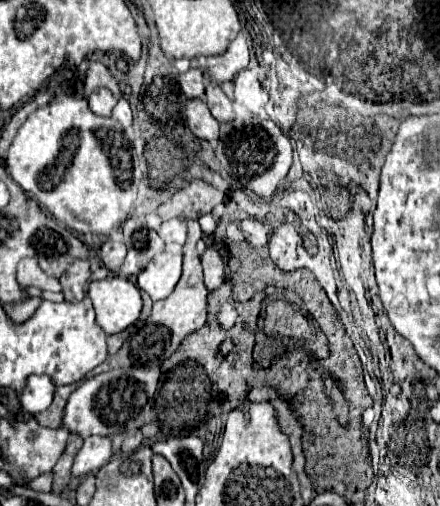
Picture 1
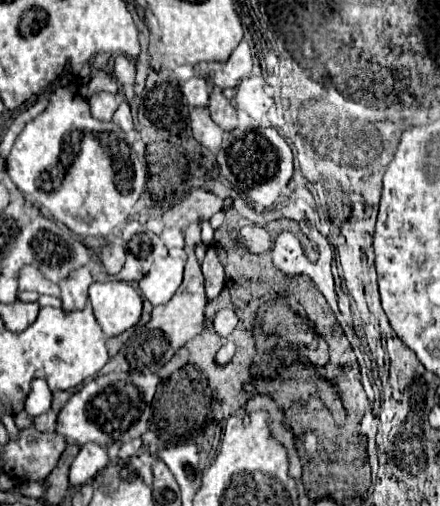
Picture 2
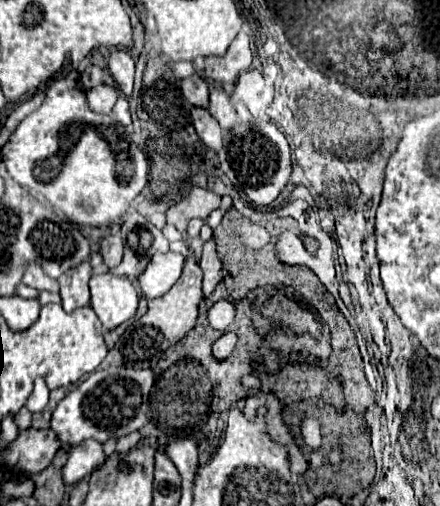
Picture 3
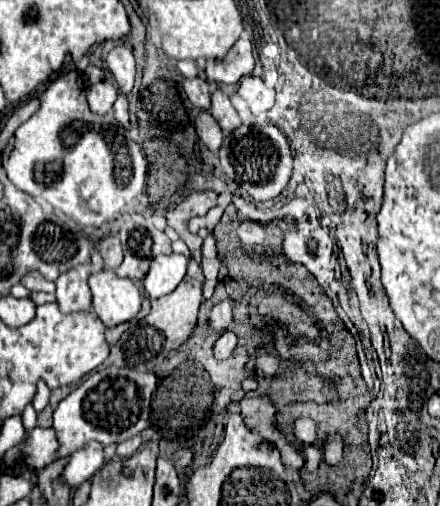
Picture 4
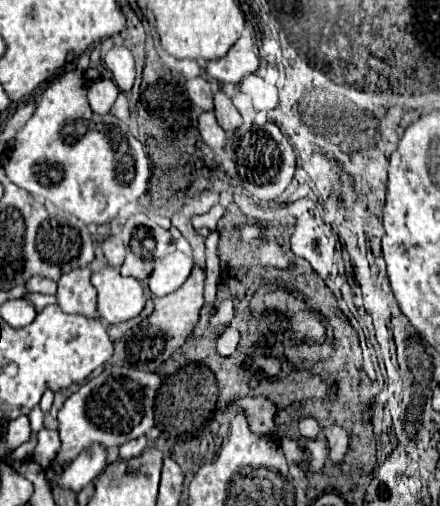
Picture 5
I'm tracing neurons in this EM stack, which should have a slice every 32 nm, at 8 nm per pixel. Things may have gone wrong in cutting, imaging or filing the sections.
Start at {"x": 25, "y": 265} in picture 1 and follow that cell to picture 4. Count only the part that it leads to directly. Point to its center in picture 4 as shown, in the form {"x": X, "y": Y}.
{"x": 34, "y": 280}

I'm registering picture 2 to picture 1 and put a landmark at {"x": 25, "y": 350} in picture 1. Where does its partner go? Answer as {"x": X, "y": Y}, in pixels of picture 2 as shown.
{"x": 25, "y": 354}

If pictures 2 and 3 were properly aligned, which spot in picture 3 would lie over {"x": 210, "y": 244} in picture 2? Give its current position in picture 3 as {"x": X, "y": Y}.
{"x": 209, "y": 239}

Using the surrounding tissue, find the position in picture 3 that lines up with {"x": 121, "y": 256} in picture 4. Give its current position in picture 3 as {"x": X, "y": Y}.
{"x": 121, "y": 255}

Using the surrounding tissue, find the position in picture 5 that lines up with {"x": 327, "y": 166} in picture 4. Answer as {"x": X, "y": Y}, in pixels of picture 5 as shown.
{"x": 329, "y": 163}

